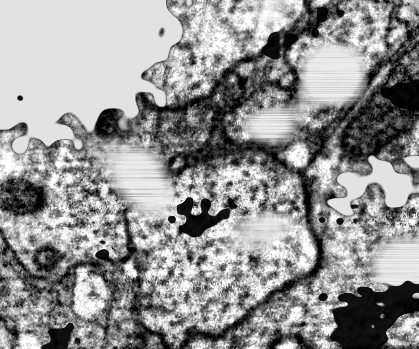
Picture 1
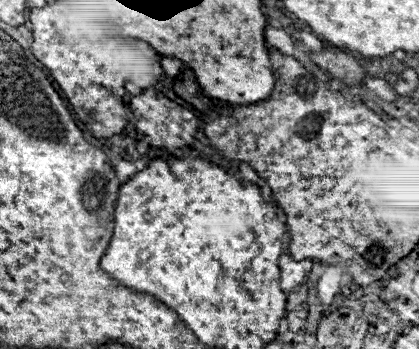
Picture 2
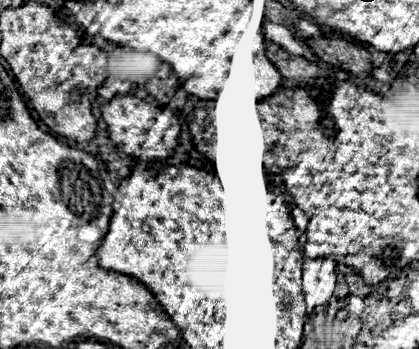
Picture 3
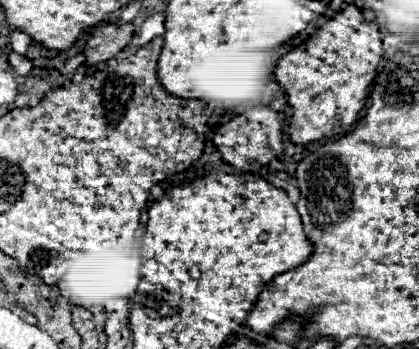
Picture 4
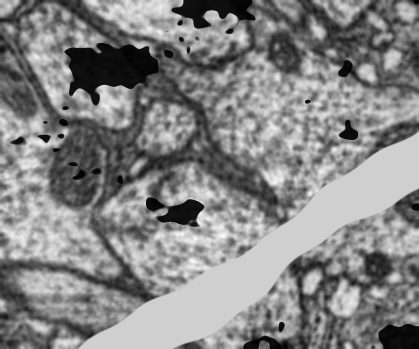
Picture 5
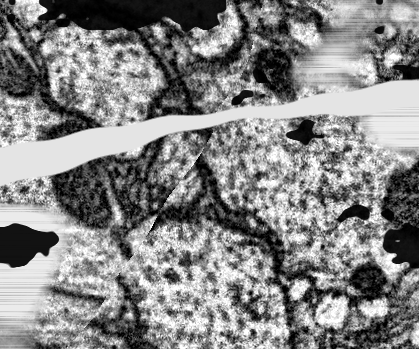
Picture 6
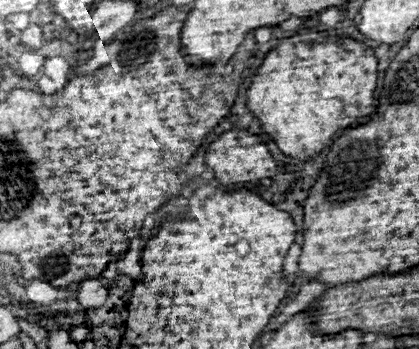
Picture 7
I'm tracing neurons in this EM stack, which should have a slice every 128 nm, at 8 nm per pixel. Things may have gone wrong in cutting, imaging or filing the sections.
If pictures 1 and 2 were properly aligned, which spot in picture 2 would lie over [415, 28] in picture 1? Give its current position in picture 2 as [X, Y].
[3, 28]

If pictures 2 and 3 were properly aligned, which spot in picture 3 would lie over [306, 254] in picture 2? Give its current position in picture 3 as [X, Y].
[325, 255]

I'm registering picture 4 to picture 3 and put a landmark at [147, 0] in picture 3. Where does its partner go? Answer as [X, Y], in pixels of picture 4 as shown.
[249, 1]

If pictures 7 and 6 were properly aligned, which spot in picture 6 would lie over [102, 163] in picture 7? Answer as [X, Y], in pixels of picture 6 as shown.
[316, 174]

